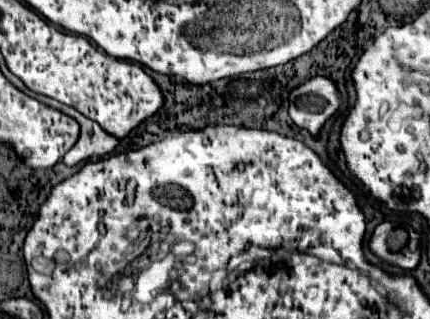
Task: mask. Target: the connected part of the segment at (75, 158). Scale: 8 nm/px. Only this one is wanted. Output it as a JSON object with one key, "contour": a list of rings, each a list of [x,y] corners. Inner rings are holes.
{"contour":[[[31,94],[31,96],[35,96],[37,100],[41,100],[41,102],[47,104],[47,106],[53,106],[53,108],[57,108],[57,110],[73,116],[73,118],[81,124],[79,142],[77,142],[77,144],[65,154],[65,158],[63,158],[63,162],[65,162],[67,166],[73,166],[73,164],[77,164],[77,162],[81,162],[81,160],[89,160],[89,158],[101,158],[101,156],[109,154],[109,152],[113,152],[113,150],[117,148],[119,140],[117,140],[113,134],[105,132],[97,122],[85,118],[85,116],[83,116],[81,112],[77,112],[75,108],[65,106],[65,104],[57,102],[57,100],[53,100],[53,98],[47,98],[47,96],[39,96],[39,94]]]}

